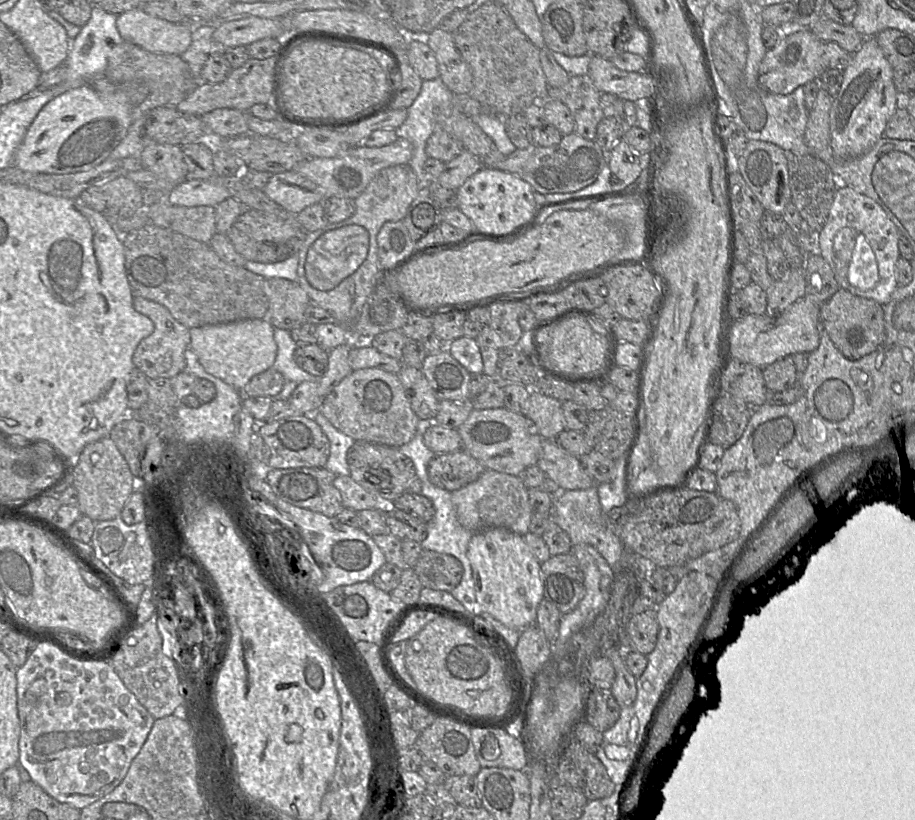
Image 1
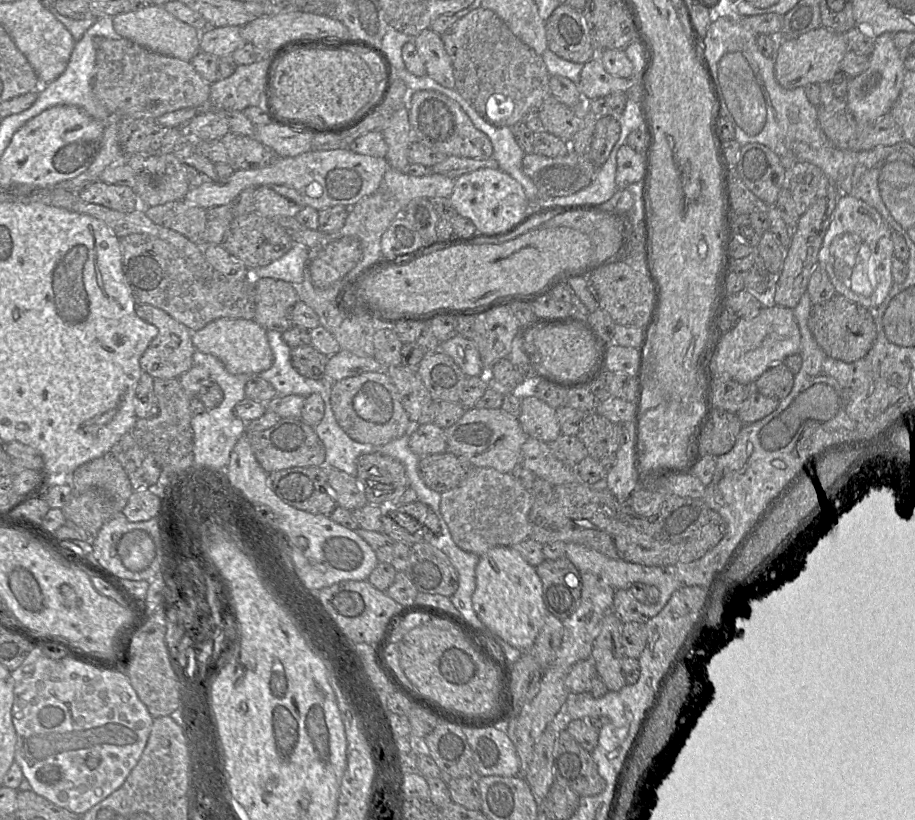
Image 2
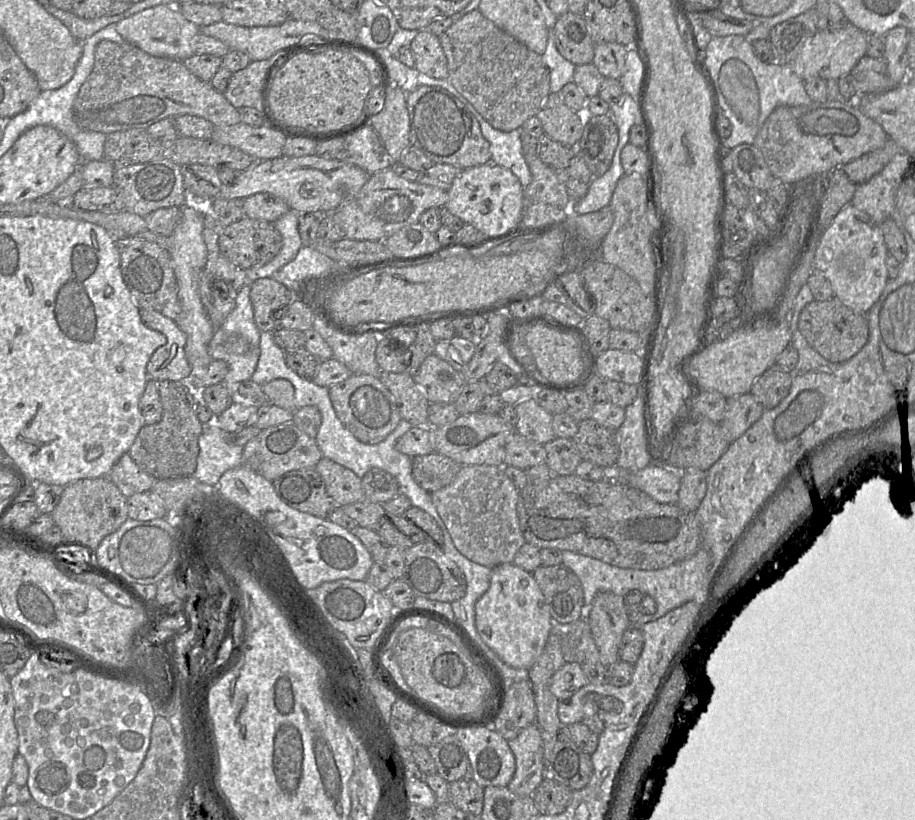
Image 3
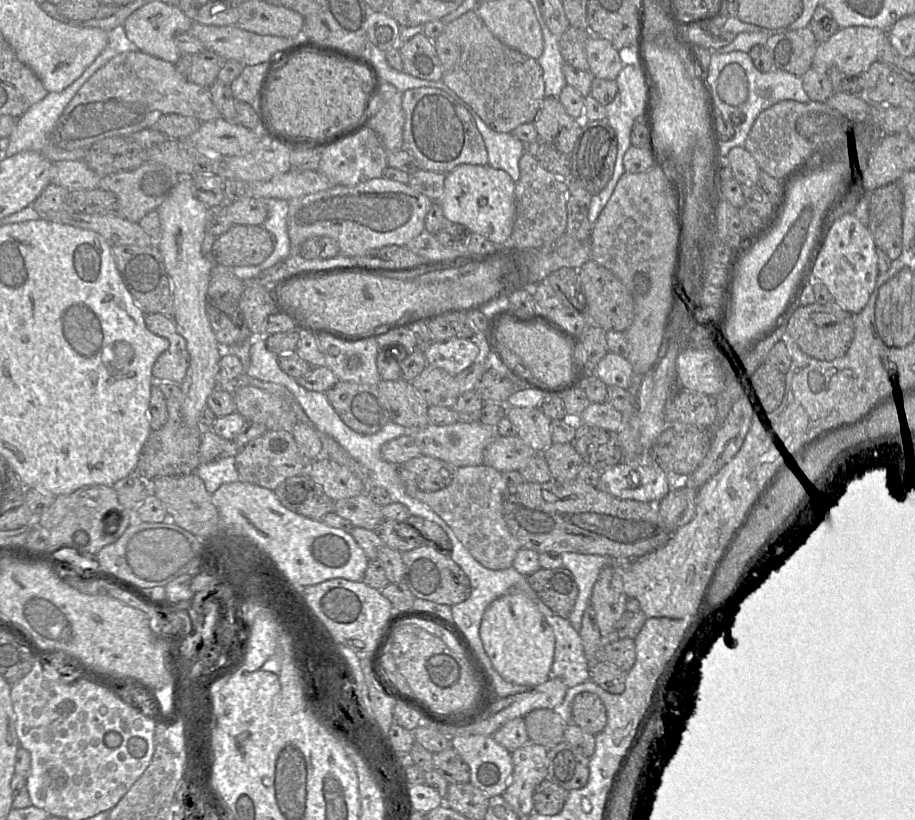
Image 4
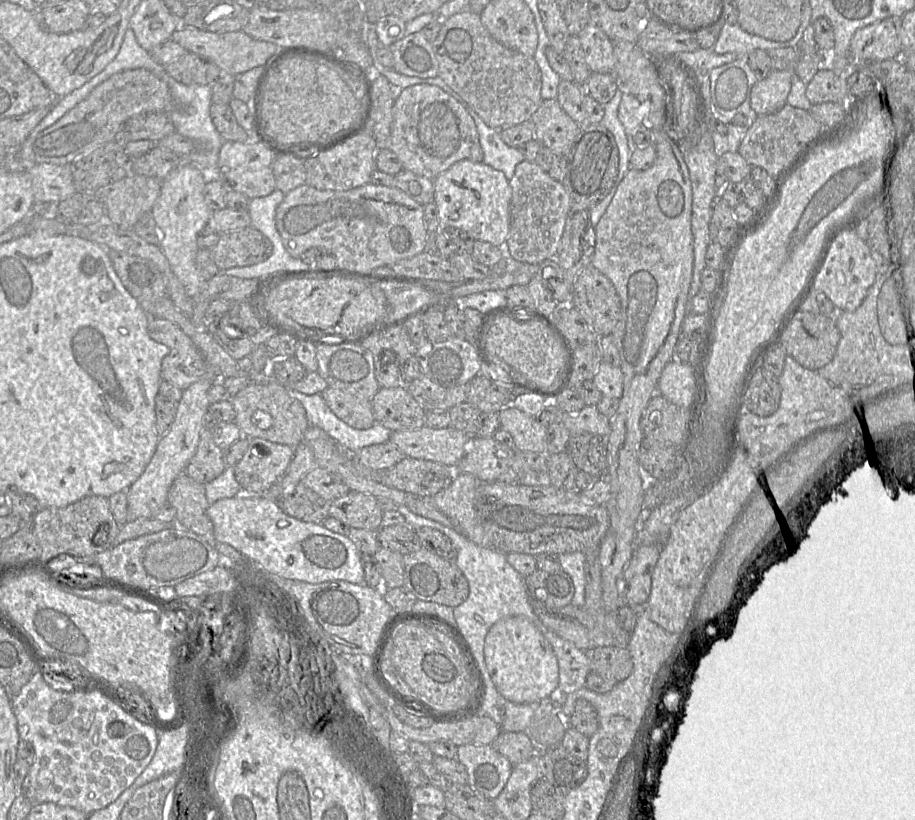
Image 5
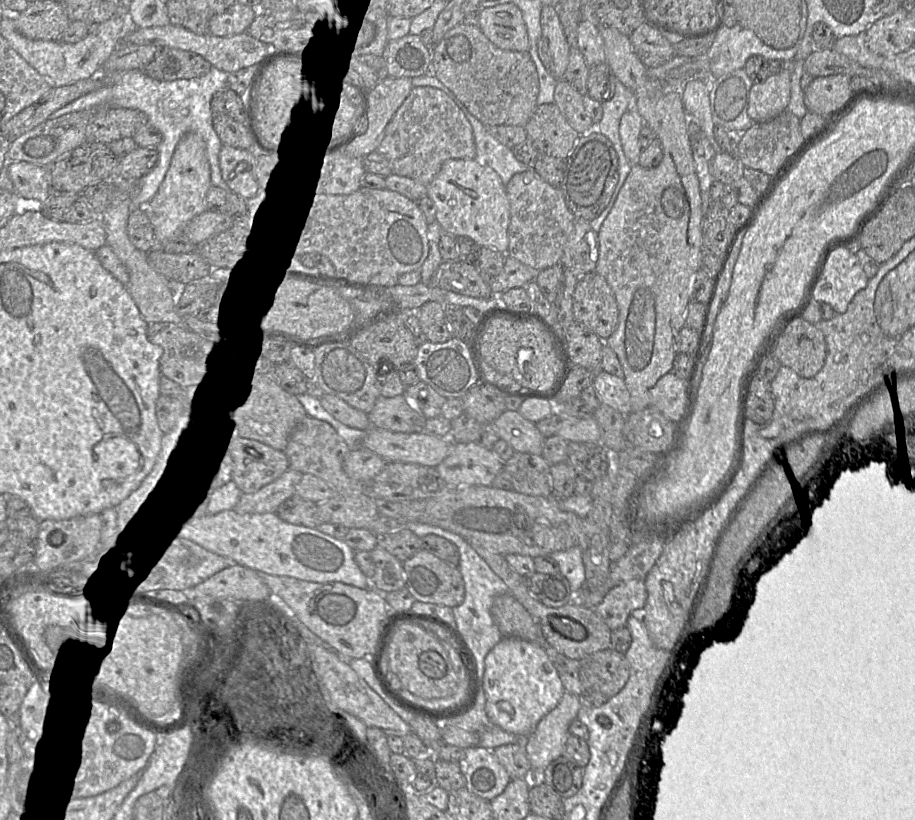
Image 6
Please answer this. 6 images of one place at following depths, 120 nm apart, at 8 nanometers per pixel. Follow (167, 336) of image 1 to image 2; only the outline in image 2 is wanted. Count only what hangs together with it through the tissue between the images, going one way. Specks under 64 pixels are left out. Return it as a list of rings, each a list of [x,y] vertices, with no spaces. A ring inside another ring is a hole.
[[[136,304],[135,312],[139,318],[153,324],[158,329],[157,336],[140,358],[141,369],[153,378],[178,379],[193,367],[195,347],[192,342],[192,332],[182,323],[174,320],[163,310],[147,304]]]

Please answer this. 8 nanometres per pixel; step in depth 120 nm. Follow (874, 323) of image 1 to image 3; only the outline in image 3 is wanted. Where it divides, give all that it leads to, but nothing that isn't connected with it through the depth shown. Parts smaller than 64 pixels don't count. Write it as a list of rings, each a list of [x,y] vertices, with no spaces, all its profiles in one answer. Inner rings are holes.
[[[835,297],[827,301],[813,300],[810,302],[800,313],[798,329],[808,344],[830,362],[847,361],[861,350],[869,336],[866,314],[852,310]]]

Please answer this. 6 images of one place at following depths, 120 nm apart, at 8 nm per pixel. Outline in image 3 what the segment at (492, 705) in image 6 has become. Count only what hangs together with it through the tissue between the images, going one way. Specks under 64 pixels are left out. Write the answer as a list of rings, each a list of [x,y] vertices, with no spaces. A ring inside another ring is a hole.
[[[511,563],[492,568],[487,591],[475,603],[475,625],[482,641],[505,664],[529,669],[542,653],[554,621],[544,595],[532,573]]]

